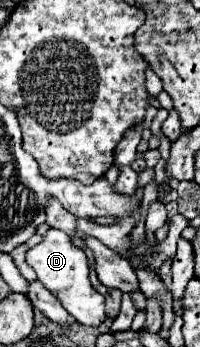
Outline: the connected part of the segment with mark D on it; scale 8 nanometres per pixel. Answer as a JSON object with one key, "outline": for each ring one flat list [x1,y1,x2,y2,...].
{"outline":[[48,229,42,241,28,249,26,263,36,271,38,281,64,305,64,309,82,325,96,327,104,321,104,295,100,295,88,277,88,259,80,247,74,247,70,237,58,229]]}

